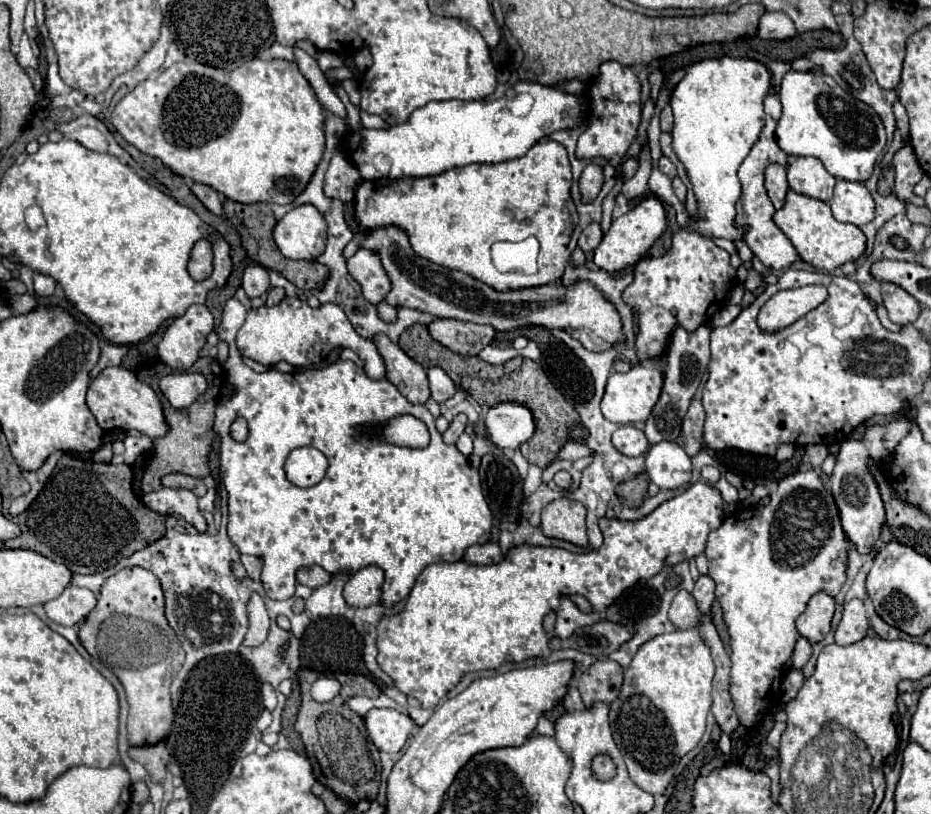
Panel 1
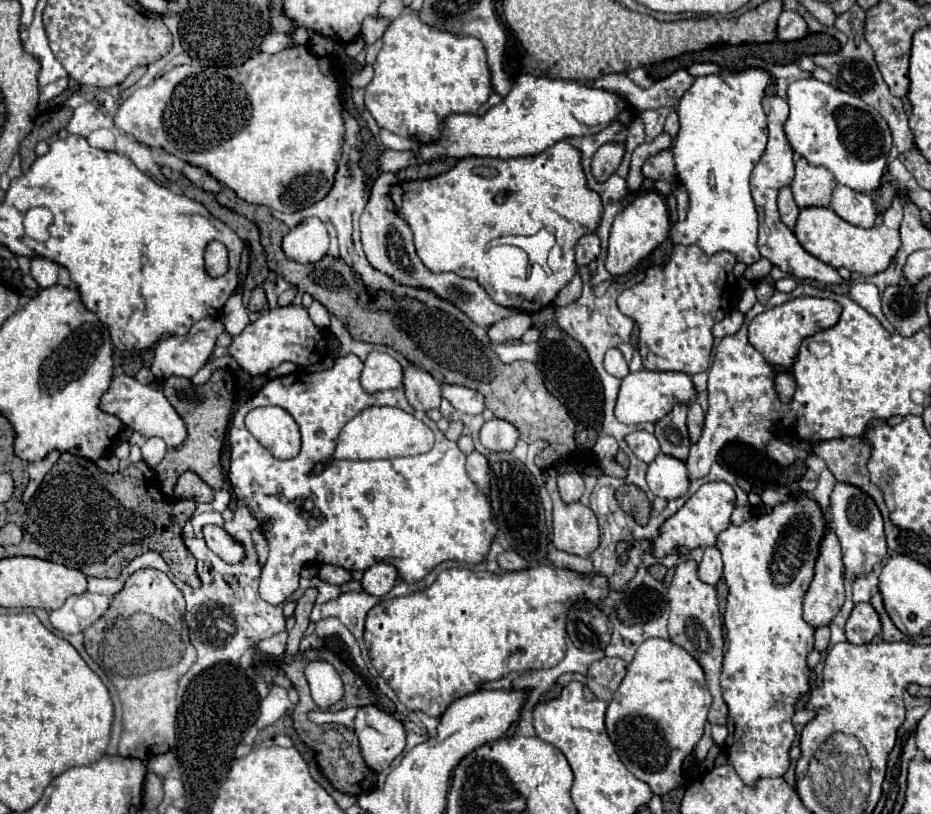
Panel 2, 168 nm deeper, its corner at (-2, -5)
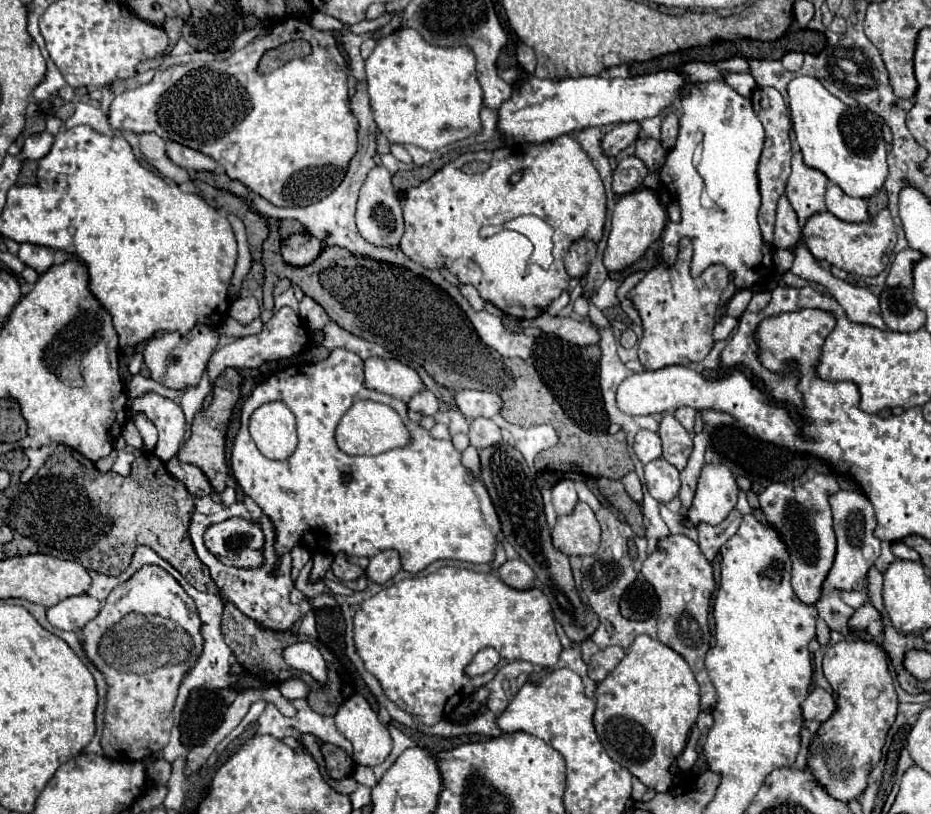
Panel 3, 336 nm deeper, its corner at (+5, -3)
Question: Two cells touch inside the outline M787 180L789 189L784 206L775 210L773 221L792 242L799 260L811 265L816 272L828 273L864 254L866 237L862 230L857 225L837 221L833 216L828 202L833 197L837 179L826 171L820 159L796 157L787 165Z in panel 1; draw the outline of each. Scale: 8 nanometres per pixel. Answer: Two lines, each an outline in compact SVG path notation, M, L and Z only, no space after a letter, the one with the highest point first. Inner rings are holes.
M811 156L796 157L795 161L787 165L787 180L789 188L796 193L827 203L833 197L837 181L826 171L820 159Z
M793 189L786 192L784 206L775 210L773 221L792 242L799 260L811 265L816 272L828 273L864 254L866 237L857 225L837 221L827 202L796 193Z

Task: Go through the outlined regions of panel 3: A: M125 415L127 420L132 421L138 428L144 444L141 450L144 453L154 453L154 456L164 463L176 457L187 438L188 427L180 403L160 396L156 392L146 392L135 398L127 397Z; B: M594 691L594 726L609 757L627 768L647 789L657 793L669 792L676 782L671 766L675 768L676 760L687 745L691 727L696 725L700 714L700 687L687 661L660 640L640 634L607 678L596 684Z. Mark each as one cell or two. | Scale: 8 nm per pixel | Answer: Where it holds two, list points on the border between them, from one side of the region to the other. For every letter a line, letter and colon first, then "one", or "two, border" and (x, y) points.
A: two, border (131, 420), (138, 414), (143, 414), (154, 425), (157, 431), (154, 452)
B: one

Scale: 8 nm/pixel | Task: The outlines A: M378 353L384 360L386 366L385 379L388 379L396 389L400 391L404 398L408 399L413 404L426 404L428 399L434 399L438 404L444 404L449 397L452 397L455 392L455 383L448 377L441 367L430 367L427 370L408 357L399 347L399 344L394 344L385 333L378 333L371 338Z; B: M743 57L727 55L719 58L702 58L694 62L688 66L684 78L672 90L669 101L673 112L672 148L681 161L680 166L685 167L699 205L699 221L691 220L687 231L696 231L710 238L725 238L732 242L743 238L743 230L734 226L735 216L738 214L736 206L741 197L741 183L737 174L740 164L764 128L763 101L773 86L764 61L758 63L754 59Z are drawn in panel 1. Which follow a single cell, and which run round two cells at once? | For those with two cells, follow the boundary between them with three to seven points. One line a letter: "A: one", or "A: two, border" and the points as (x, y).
A: two, border (427, 370), (426, 375), (431, 398)
B: one

